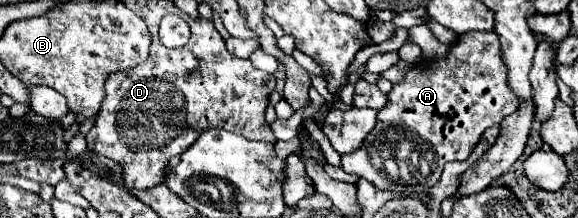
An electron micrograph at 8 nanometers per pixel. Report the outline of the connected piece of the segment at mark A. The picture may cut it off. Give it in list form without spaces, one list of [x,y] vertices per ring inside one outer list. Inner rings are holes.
[[[465,33],[457,39],[445,59],[421,61],[387,93],[385,107],[377,113],[373,131],[365,137],[363,147],[355,153],[341,155],[345,173],[371,181],[377,189],[407,195],[407,191],[429,191],[441,177],[445,163],[463,161],[471,155],[485,129],[501,123],[519,109],[519,99],[507,85],[507,67],[501,59],[499,37],[489,33]]]

